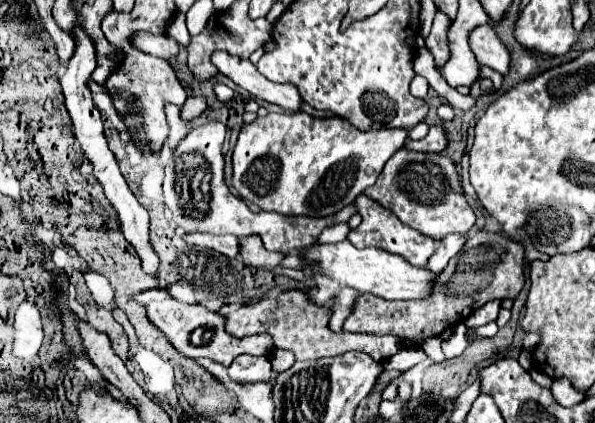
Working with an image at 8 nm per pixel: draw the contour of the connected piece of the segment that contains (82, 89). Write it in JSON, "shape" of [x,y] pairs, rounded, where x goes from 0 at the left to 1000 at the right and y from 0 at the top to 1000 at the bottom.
{"shape":[[[129,52],[123,66],[126,80],[126,123],[119,132],[119,142],[113,147],[113,165],[103,184],[103,208],[106,208],[106,227],[109,227],[109,251],[119,270],[123,284],[123,303],[129,317],[129,331],[136,340],[136,355],[146,364],[146,378],[156,392],[156,416],[173,435],[173,449],[180,459],[180,473],[193,487],[200,520],[203,520],[203,544],[207,558],[227,582],[227,591],[234,596],[237,615],[240,615],[240,638],[250,648],[261,648],[267,634],[267,610],[257,596],[254,577],[250,577],[250,506],[247,496],[230,478],[230,468],[224,463],[224,454],[217,449],[210,421],[200,407],[197,378],[190,369],[190,359],[180,350],[180,331],[173,322],[173,288],[170,288],[170,270],[160,255],[156,236],[153,236],[153,213],[150,213],[150,194],[153,194],[153,175],[163,156],[163,132],[160,132],[160,99],[153,95],[153,85],[143,76],[143,66]]]}

